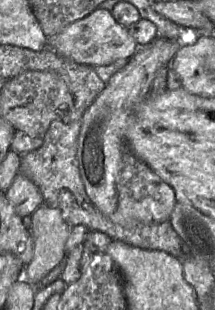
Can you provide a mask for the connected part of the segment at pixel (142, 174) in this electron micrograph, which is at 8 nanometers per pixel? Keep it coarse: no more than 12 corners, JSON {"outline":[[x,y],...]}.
{"outline":[[179,41],[139,47],[85,111],[86,193],[123,227],[169,221],[174,189],[126,132]]}

